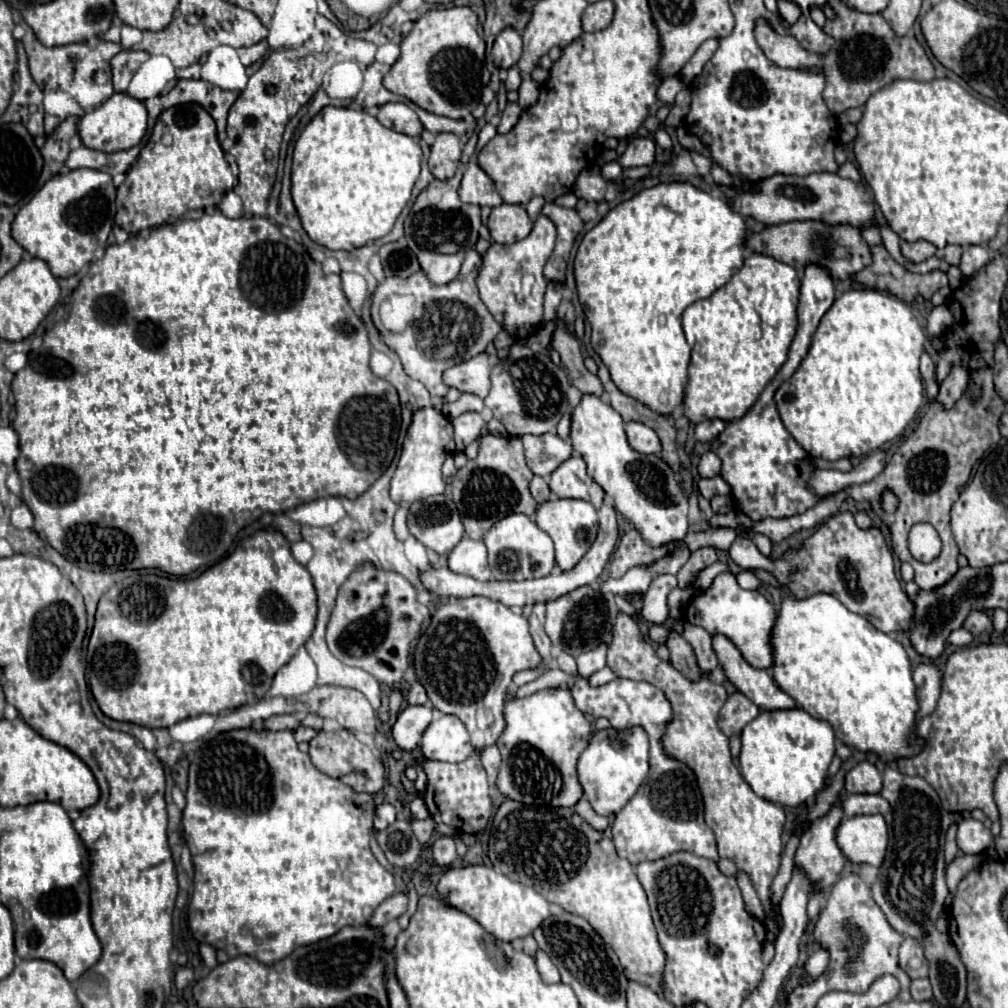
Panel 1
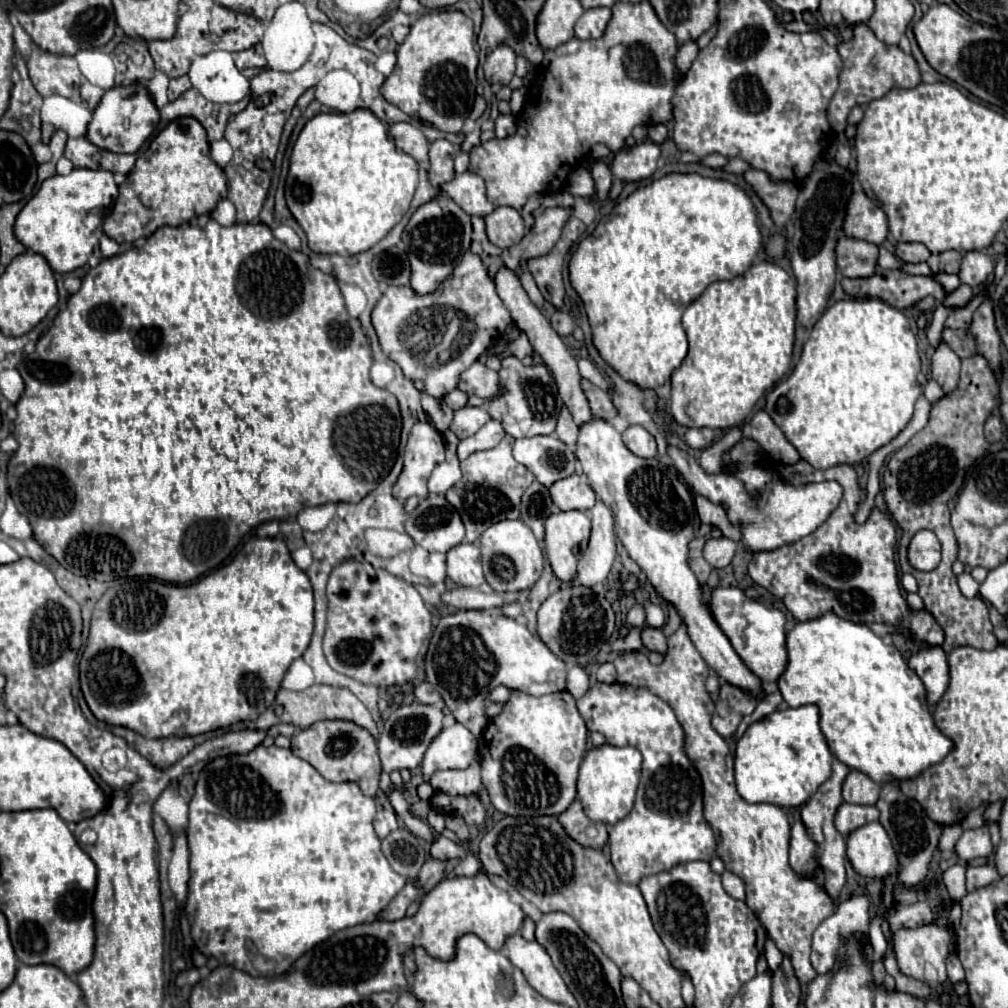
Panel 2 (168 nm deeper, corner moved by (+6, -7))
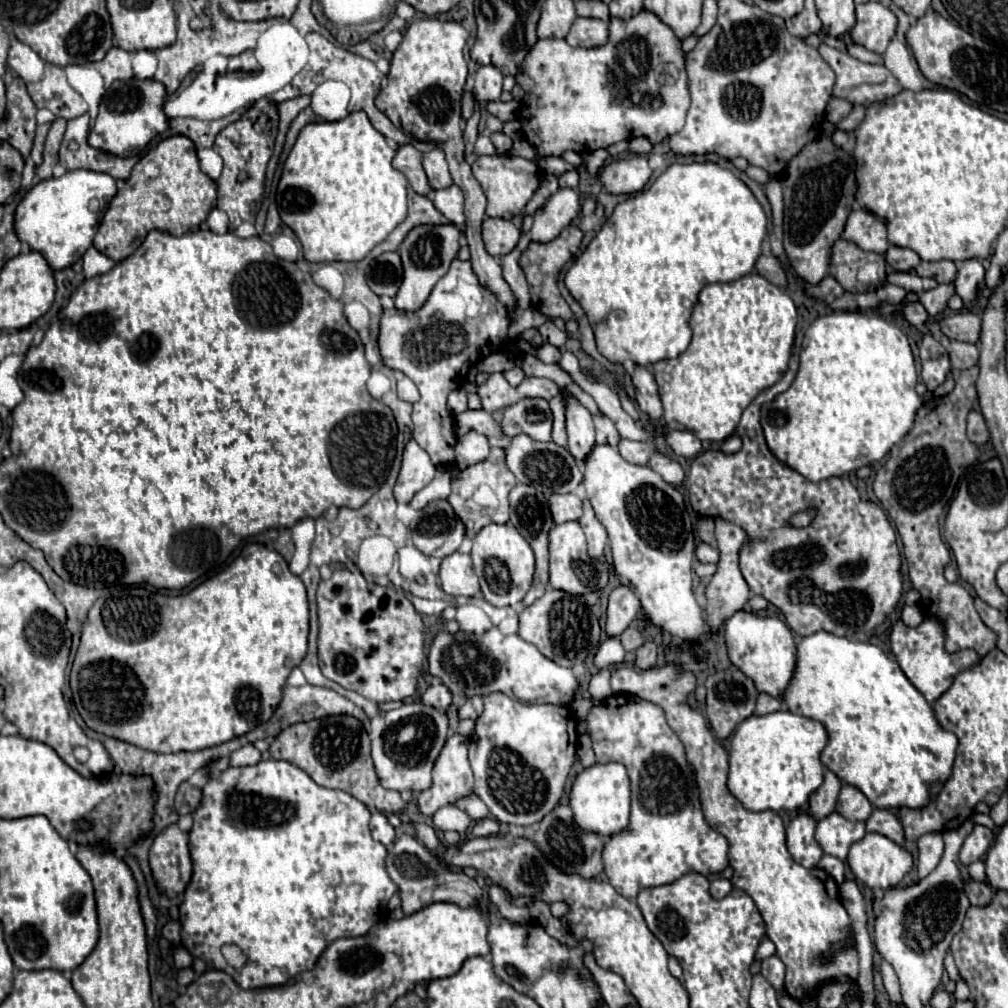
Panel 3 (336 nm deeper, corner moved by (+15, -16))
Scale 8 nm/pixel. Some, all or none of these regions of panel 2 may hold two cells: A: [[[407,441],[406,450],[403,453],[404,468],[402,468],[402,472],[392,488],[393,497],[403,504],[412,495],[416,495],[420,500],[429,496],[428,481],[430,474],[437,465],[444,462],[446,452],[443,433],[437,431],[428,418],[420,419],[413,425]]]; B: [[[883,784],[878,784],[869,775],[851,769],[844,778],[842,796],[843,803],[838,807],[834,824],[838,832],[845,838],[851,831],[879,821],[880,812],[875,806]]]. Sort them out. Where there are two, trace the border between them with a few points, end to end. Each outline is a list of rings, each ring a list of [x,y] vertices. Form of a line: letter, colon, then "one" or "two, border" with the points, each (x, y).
A: one
B: two, border (843, 802), (859, 804), (874, 806)

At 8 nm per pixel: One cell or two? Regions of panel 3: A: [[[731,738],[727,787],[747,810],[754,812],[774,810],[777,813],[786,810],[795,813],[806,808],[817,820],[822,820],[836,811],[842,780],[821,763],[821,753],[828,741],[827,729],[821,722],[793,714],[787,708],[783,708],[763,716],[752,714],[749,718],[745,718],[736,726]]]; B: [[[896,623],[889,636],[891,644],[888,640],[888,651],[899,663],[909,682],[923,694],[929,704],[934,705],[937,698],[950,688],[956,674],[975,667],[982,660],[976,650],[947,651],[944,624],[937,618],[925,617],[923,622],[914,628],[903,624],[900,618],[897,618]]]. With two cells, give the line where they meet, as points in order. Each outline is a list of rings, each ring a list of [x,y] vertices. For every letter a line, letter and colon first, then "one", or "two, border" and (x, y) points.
A: two, border (825, 768), (823, 770), (822, 782), (809, 795), (806, 808)
B: one

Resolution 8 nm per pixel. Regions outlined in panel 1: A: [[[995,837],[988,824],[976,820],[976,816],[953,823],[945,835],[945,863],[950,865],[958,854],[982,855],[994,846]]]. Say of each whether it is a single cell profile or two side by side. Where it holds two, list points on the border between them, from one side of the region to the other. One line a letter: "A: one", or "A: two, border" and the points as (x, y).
A: two, border (957, 823), (955, 842), (960, 853)

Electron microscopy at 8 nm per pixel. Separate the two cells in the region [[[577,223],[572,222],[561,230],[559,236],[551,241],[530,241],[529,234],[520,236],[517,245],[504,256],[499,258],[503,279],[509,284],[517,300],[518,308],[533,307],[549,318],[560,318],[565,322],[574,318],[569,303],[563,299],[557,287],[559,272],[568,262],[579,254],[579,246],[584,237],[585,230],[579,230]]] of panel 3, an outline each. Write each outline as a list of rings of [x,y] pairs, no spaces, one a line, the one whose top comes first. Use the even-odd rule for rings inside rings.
[[[572,222],[571,225],[563,228],[559,236],[554,237],[554,240],[530,241],[528,248],[520,256],[520,266],[526,276],[532,307],[549,318],[560,318],[565,322],[574,318],[574,313],[559,292],[557,278],[559,278],[559,272],[563,266],[574,260],[575,256],[579,254],[579,246],[581,246],[585,230],[579,230],[576,224]]]
[[[523,234],[513,250],[499,258],[503,279],[513,291],[518,308],[523,310],[532,306],[526,276],[520,266],[520,256],[528,248],[528,244],[530,244],[529,234]]]

